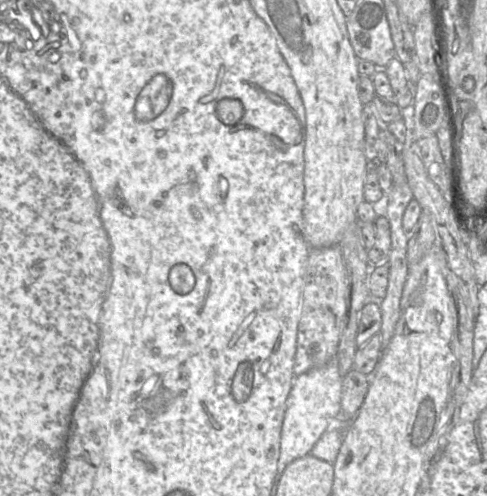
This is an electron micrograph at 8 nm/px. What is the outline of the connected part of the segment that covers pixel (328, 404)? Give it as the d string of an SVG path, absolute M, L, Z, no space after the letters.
M336 357L327 365L295 376L288 396L280 435L278 474L297 458L310 454L322 434L341 418L341 393L343 376Z

